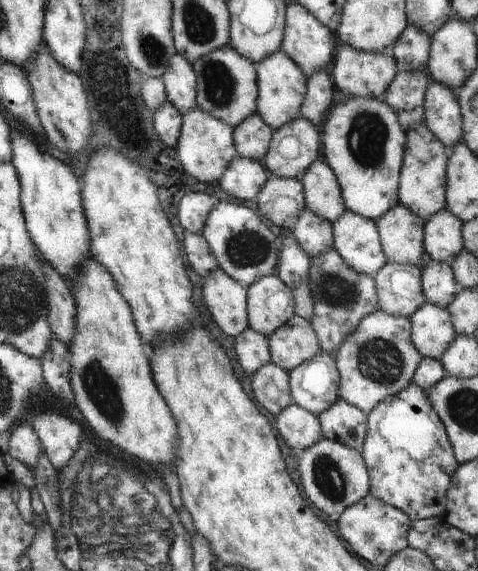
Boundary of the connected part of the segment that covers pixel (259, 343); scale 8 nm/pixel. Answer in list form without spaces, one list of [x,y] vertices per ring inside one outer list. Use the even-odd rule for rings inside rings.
[[[246,328],[234,338],[235,357],[244,373],[252,375],[259,367],[269,363],[267,338]]]

